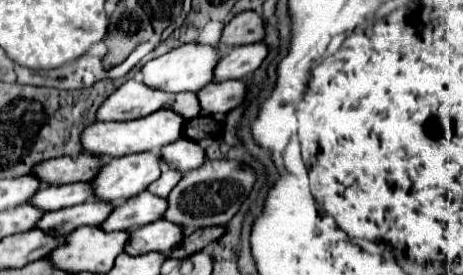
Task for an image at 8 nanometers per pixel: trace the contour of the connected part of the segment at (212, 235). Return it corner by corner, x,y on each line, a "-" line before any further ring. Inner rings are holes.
213,226
213,228
199,228
193,234
185,238
185,256
191,256
193,252
199,252
207,248
211,242
219,240
225,234
225,226

